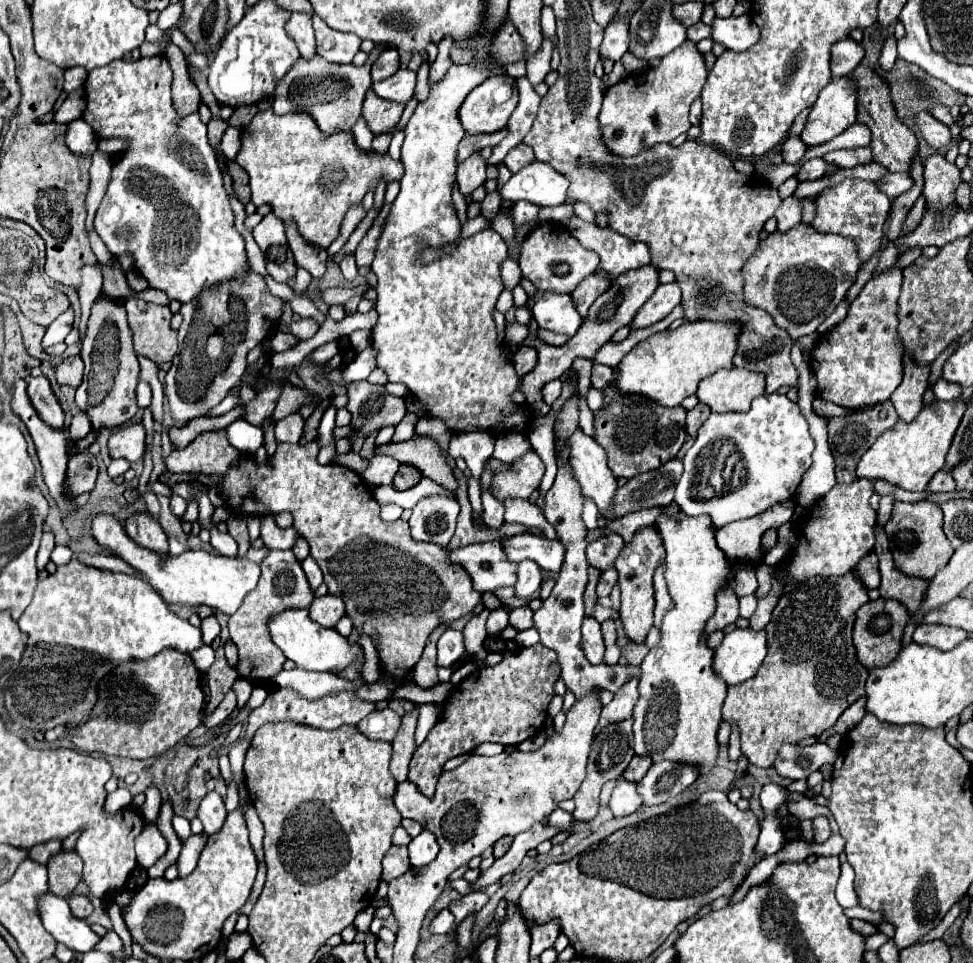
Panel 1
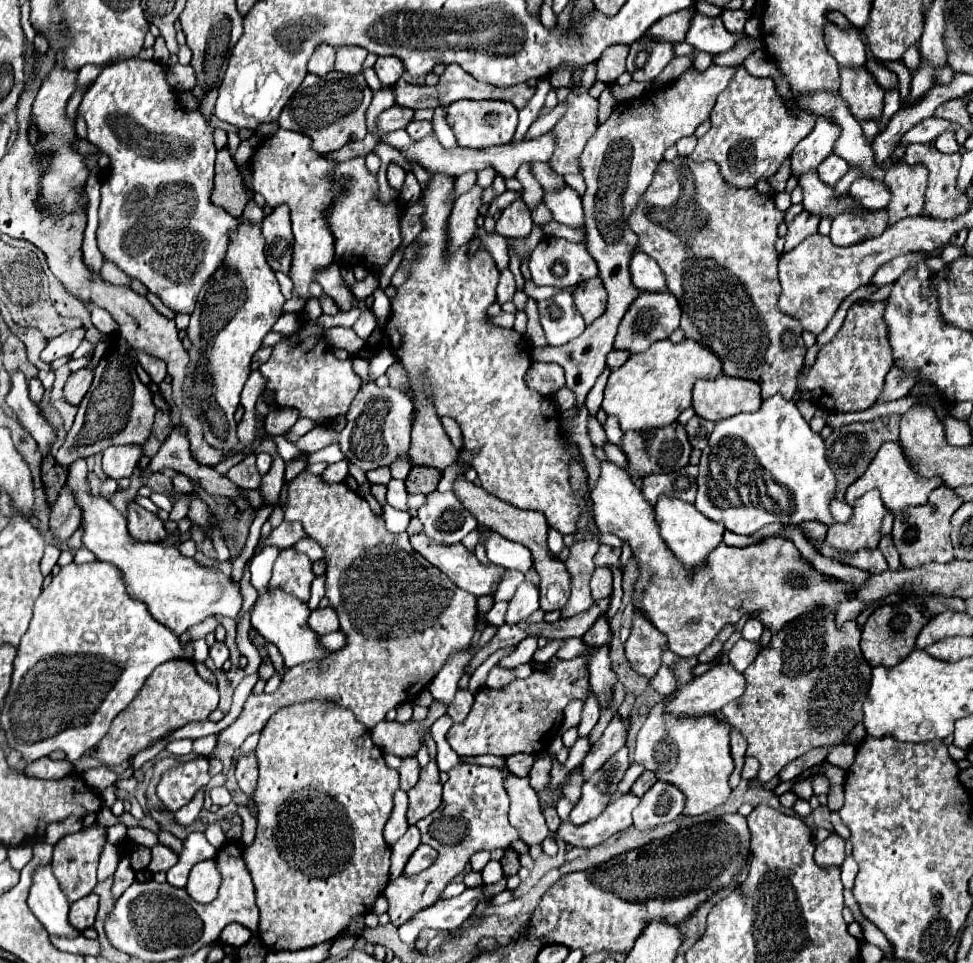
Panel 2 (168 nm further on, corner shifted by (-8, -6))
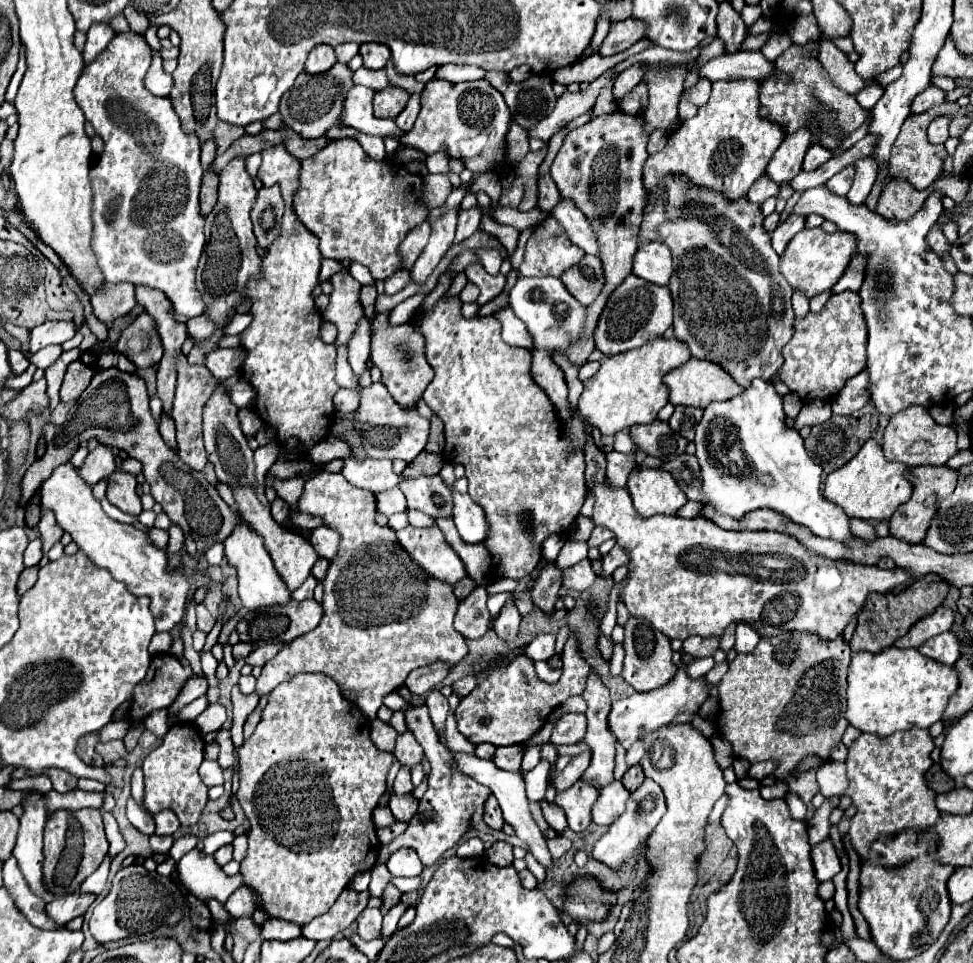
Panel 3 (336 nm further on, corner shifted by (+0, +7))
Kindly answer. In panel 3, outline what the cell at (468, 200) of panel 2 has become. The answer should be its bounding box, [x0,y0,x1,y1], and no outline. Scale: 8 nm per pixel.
[411,208,459,282]

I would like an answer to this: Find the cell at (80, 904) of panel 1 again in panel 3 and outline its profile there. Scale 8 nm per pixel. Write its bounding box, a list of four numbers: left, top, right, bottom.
[45,892,95,926]

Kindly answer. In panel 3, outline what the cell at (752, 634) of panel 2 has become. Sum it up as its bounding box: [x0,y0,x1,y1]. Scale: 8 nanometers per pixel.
[735,622,759,652]

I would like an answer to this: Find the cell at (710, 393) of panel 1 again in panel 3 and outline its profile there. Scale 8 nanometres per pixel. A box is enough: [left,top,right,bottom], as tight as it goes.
[663,358,745,408]

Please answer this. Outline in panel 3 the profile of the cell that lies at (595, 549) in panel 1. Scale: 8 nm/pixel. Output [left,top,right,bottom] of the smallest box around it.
[587,526,615,548]

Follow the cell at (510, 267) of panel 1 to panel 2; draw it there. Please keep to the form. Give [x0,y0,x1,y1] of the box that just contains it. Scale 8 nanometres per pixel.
[477,229,509,271]

